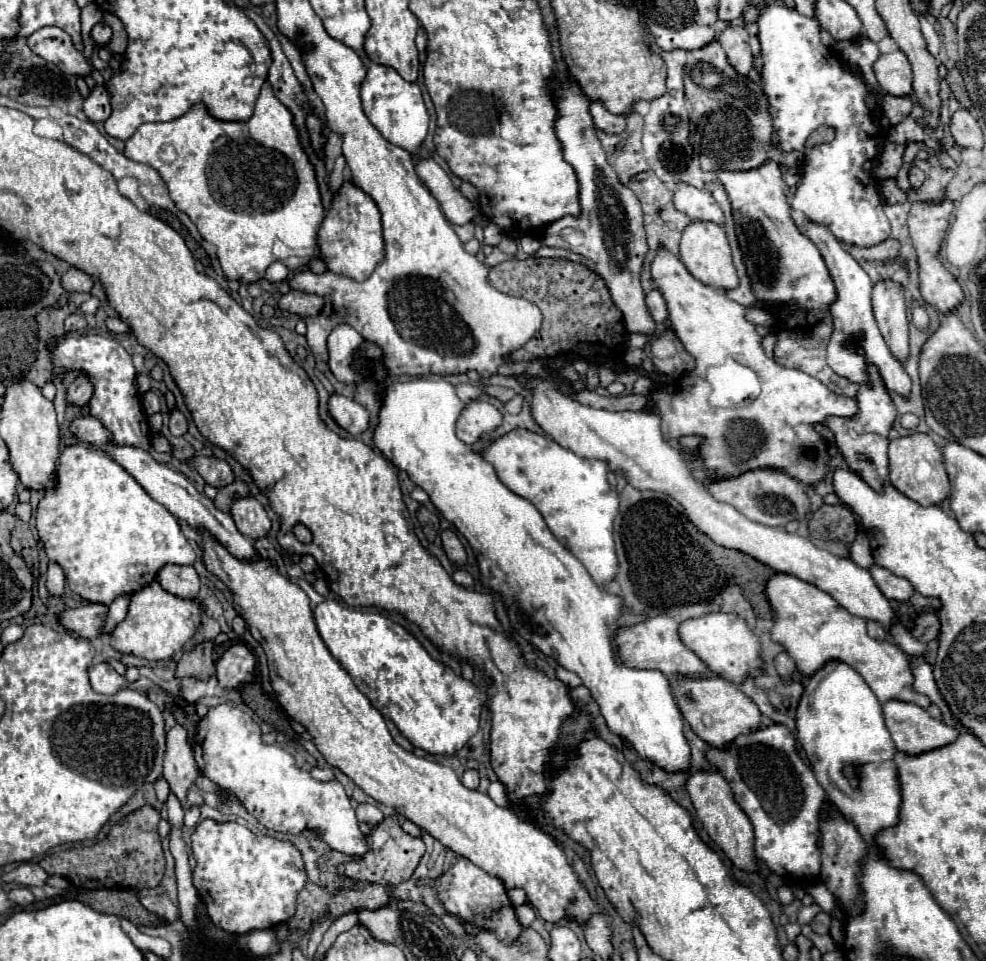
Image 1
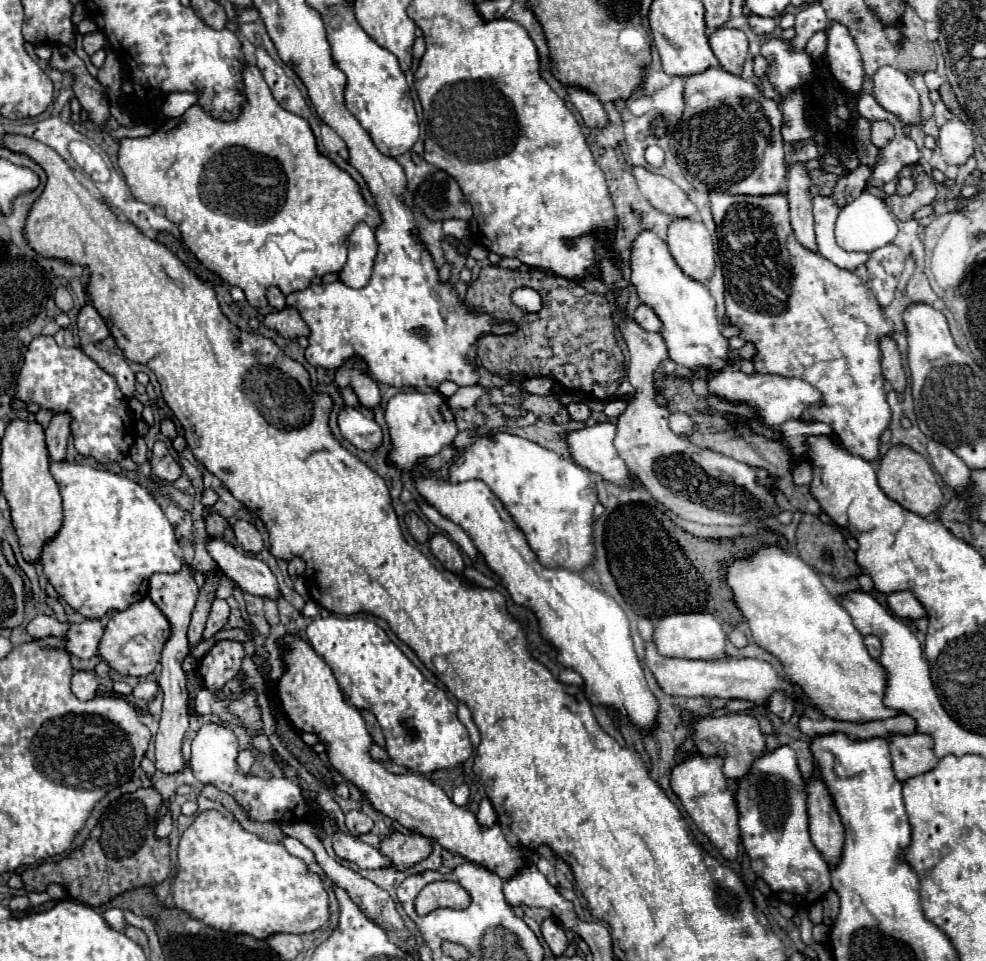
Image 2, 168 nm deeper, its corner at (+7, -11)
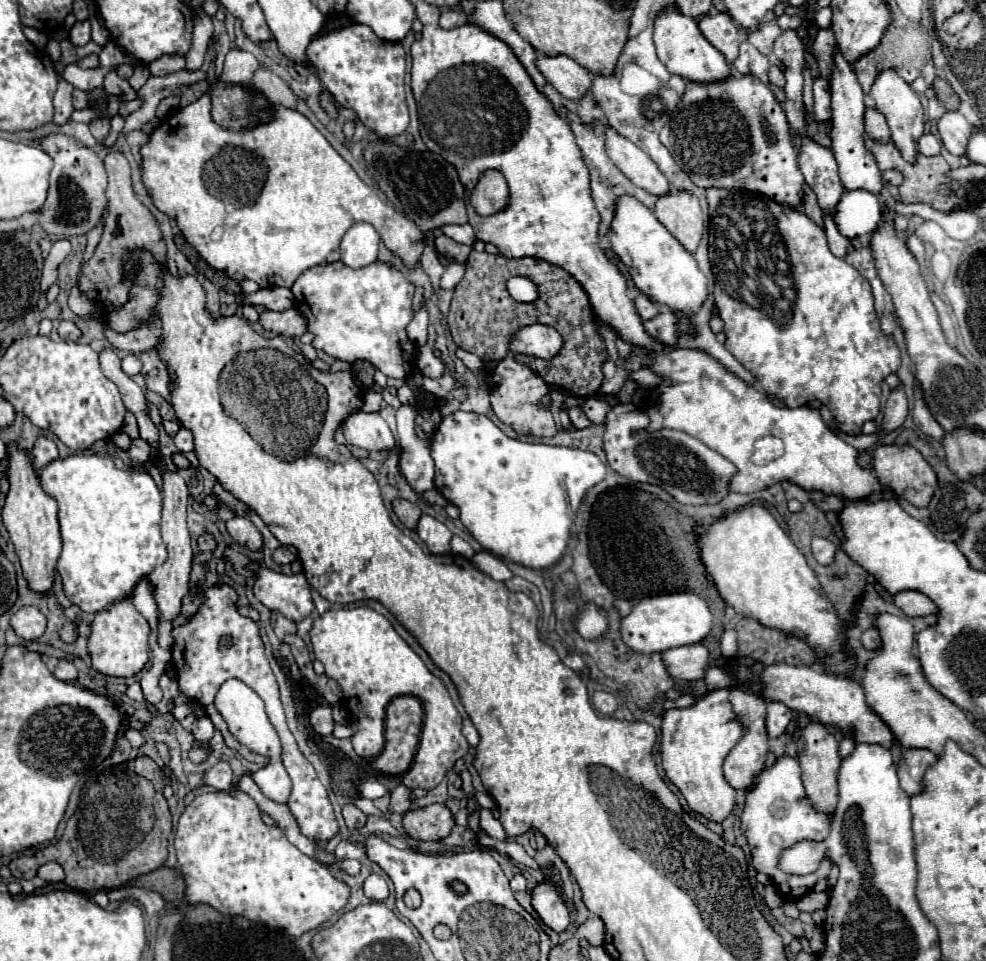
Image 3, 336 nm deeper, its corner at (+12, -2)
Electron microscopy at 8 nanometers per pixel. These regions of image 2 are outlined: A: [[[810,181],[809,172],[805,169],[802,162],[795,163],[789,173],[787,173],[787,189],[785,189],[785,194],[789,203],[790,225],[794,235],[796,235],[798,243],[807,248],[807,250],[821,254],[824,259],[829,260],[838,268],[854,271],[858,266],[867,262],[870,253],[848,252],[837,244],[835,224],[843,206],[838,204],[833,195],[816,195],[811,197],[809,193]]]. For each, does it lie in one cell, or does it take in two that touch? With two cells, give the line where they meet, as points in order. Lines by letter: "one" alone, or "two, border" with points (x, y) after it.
A: two, border (811, 197), (814, 225), (817, 252)

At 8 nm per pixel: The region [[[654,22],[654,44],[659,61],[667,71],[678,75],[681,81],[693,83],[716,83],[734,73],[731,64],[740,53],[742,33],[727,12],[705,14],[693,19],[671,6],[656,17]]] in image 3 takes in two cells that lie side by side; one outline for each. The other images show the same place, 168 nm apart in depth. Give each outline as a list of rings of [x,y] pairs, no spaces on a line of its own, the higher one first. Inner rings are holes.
[[[671,6],[664,9],[653,22],[654,44],[659,61],[665,65],[669,73],[678,75],[681,81],[702,84],[716,83],[718,80],[727,79],[727,76],[734,73],[723,53],[713,47],[701,34],[697,19],[683,15],[679,8]]]
[[[727,12],[705,14],[698,18],[698,27],[705,39],[732,64],[740,53],[742,33]]]

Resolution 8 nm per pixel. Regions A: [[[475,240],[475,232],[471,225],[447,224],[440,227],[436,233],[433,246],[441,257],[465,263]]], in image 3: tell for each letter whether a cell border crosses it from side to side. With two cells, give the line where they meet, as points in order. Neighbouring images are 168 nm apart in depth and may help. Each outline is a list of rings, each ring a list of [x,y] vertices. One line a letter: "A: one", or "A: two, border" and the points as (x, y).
A: two, border (438, 232), (457, 242), (471, 246)

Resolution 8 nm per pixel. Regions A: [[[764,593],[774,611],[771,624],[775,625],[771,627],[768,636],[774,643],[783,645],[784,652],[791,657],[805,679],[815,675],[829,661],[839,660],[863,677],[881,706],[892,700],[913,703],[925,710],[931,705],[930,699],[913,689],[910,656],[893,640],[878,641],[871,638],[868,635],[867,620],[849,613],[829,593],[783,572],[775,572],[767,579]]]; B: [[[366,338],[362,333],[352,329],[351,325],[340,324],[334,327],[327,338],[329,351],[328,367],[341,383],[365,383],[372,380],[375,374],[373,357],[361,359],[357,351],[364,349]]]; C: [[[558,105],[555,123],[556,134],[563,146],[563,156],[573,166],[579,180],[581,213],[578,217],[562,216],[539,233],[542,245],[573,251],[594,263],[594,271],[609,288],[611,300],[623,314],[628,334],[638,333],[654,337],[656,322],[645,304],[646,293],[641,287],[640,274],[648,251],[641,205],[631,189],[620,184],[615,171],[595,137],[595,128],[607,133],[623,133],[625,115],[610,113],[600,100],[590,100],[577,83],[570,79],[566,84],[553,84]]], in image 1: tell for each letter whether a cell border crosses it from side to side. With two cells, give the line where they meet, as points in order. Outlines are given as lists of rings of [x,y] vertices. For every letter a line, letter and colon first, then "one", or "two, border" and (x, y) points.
A: one
B: one
C: two, border (590, 100), (588, 111), (592, 118), (592, 123), (596, 127)

